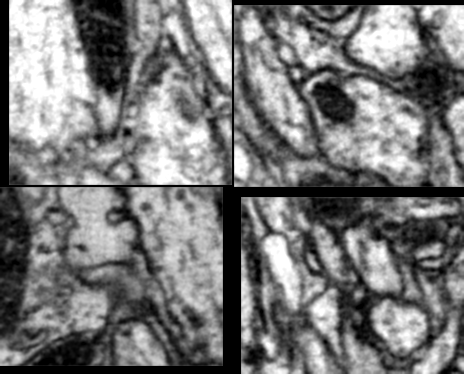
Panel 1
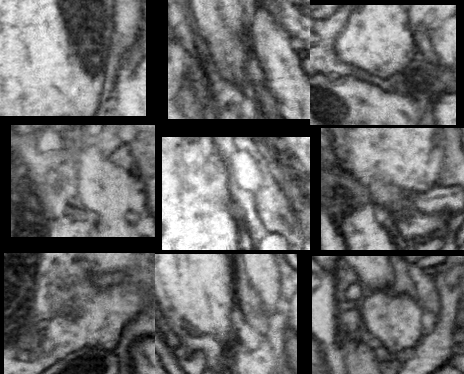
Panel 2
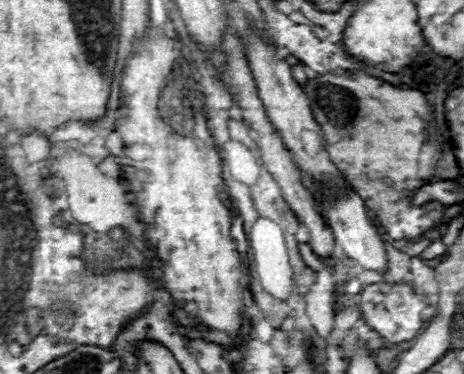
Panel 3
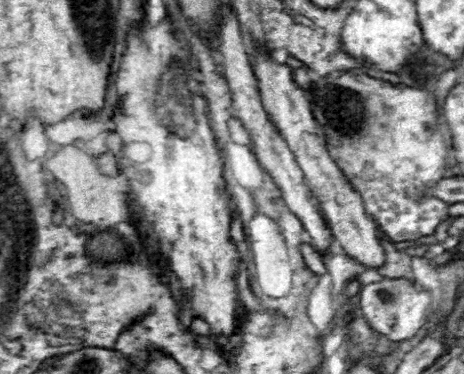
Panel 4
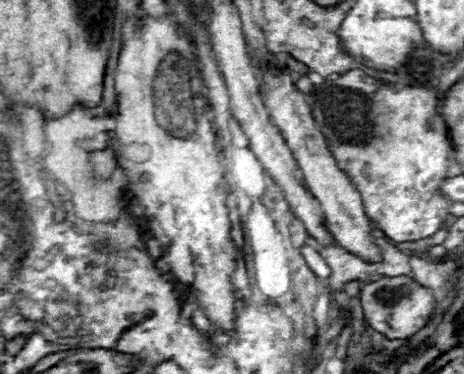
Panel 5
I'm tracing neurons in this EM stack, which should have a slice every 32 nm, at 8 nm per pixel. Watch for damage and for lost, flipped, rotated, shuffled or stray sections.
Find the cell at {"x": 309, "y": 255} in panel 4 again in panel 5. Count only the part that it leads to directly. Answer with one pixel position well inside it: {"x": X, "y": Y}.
{"x": 314, "y": 260}

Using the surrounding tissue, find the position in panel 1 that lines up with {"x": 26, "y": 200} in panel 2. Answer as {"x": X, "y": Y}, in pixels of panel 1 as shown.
{"x": 6, "y": 204}

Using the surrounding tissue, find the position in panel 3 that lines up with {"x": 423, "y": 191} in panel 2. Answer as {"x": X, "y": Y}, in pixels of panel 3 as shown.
{"x": 412, "y": 188}

